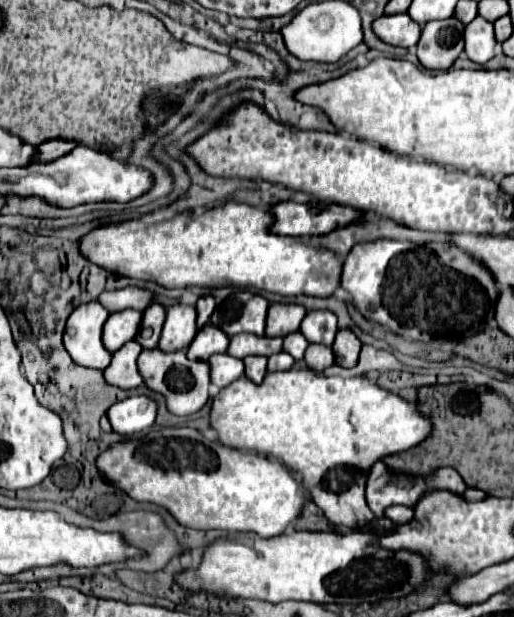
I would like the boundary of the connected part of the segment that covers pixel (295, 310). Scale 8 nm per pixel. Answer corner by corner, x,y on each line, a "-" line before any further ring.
274,303
268,309
266,319
266,337
284,337
298,331
306,309
296,303

